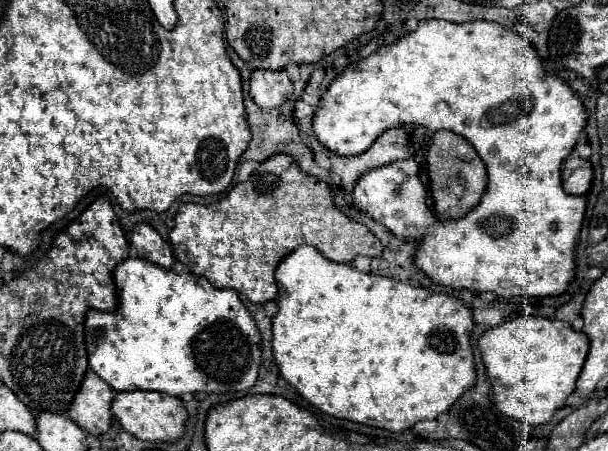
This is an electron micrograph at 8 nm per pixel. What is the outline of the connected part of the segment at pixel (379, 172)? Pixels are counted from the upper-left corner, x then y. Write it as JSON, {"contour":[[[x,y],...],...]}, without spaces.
{"contour":[[[425,20],[419,22],[415,32],[409,32],[405,36],[401,36],[397,42],[389,44],[389,46],[381,46],[377,52],[373,52],[371,56],[347,66],[341,74],[335,76],[335,80],[327,86],[325,94],[321,96],[317,110],[313,114],[313,132],[317,136],[317,140],[331,150],[337,156],[357,156],[363,154],[365,150],[369,150],[369,146],[375,142],[375,138],[387,130],[387,128],[412,126],[416,125],[426,128],[434,134],[438,130],[445,129],[461,134],[463,138],[467,138],[473,146],[477,146],[477,154],[481,156],[481,160],[487,166],[487,176],[489,176],[489,184],[487,190],[483,192],[483,198],[479,200],[479,204],[469,210],[465,216],[461,216],[459,220],[441,220],[427,204],[427,190],[423,186],[423,182],[419,180],[419,164],[415,162],[415,158],[409,160],[401,160],[401,162],[391,162],[389,166],[379,166],[373,170],[367,170],[355,184],[353,188],[353,202],[355,206],[369,214],[375,222],[379,222],[381,226],[385,226],[391,234],[395,234],[395,238],[403,240],[403,242],[415,242],[417,244],[417,252],[415,252],[415,266],[417,270],[421,270],[425,276],[429,276],[435,284],[441,286],[449,286],[453,290],[473,290],[473,292],[495,292],[499,298],[513,298],[513,296],[557,296],[561,292],[567,290],[571,278],[573,278],[573,248],[577,244],[579,238],[579,230],[581,230],[581,222],[585,216],[585,196],[571,196],[561,188],[561,178],[559,178],[559,166],[563,164],[563,160],[571,154],[571,150],[575,148],[575,142],[579,140],[579,134],[585,126],[587,120],[587,112],[579,100],[579,96],[557,76],[551,76],[543,70],[537,52],[529,46],[529,42],[521,36],[517,36],[511,30],[505,30],[503,26],[495,24],[495,22],[485,22],[485,20],[475,20],[475,22],[465,22],[465,24],[453,24],[447,20]]]}

